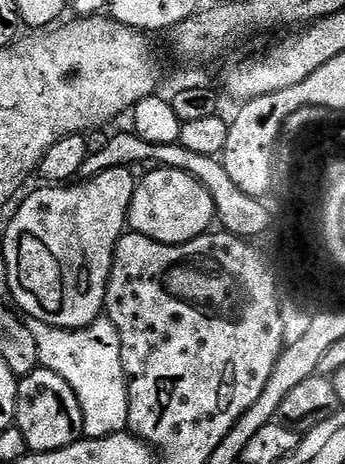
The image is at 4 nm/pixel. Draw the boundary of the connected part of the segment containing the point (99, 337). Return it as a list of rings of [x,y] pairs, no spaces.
[[[101,314],[84,328],[59,328],[34,319],[29,319],[27,326],[30,334],[34,334],[34,342],[38,342],[41,365],[58,374],[58,378],[65,380],[70,390],[74,390],[82,406],[84,436],[89,440],[104,440],[107,436],[121,435],[128,428],[128,377],[124,374],[122,345],[114,322],[109,320],[107,315]]]

